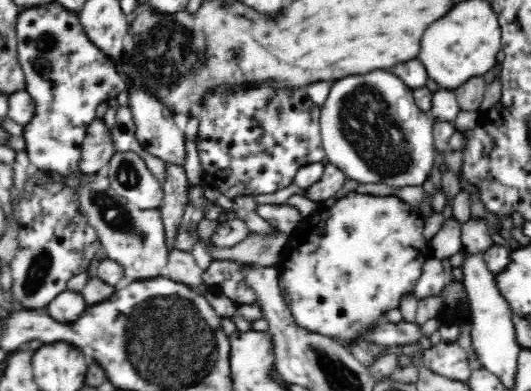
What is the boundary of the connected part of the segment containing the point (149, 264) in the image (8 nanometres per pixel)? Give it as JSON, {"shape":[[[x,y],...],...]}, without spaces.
{"shape":[[[105,170],[77,174],[76,181],[79,181],[79,185],[76,185],[75,191],[79,205],[89,225],[101,240],[105,257],[120,263],[125,270],[126,279],[130,282],[163,275],[169,252],[165,246],[165,228],[161,222],[161,212],[157,208],[141,209],[117,195]]]}

